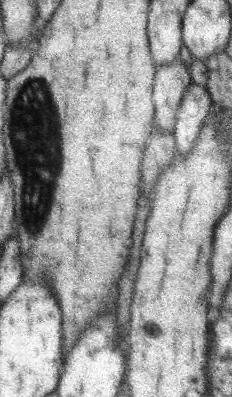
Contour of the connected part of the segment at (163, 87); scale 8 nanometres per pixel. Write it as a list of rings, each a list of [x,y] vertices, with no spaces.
[[[180,58],[172,63],[159,65],[153,85],[154,124],[159,129],[174,129],[182,98],[191,82],[187,65]]]

